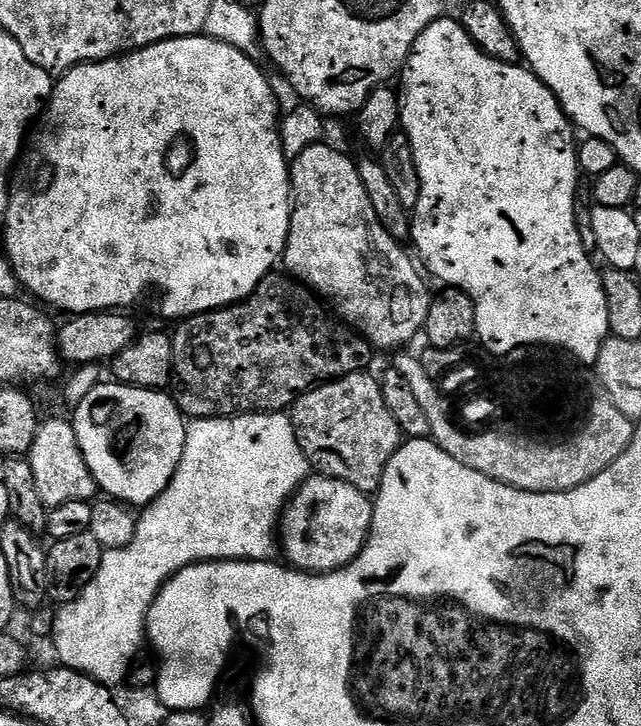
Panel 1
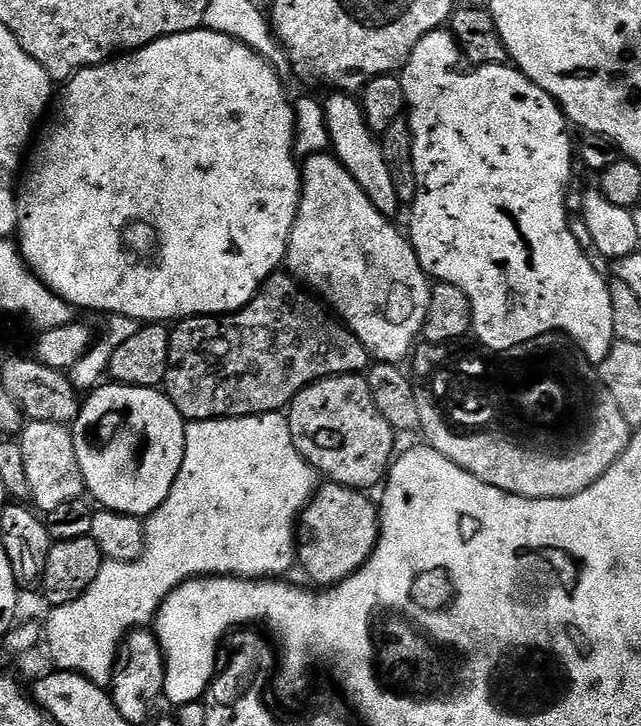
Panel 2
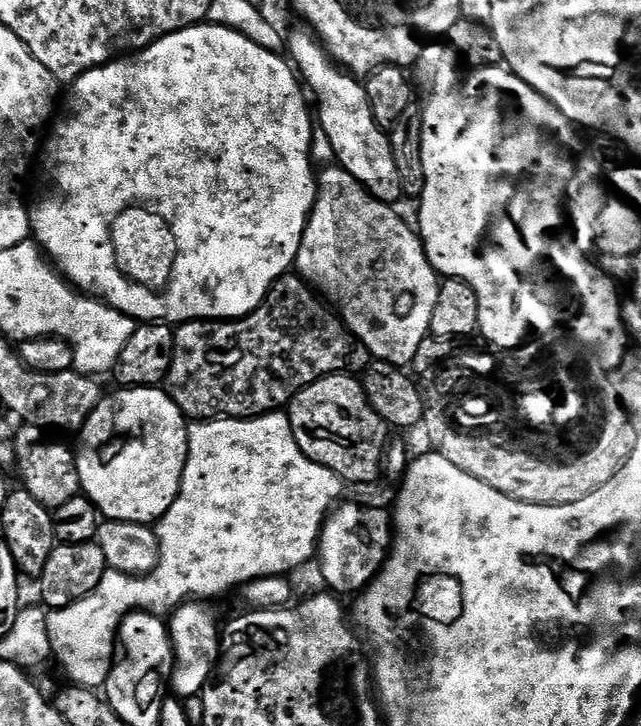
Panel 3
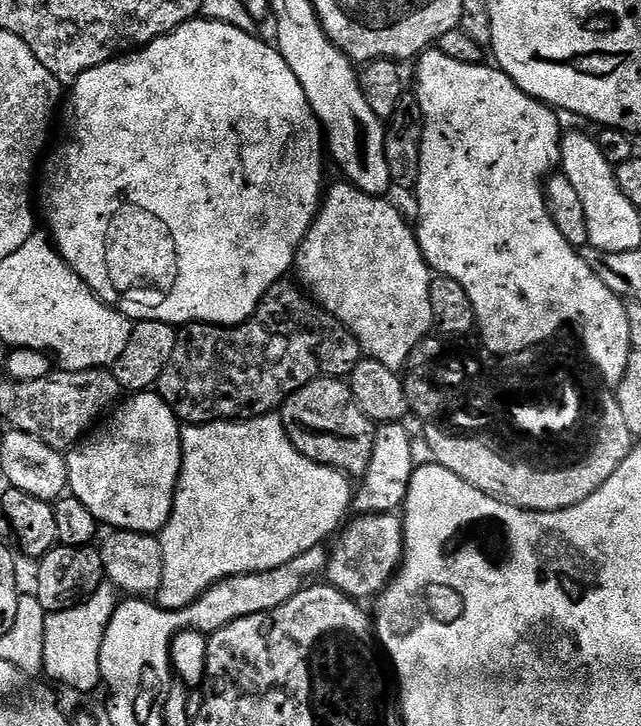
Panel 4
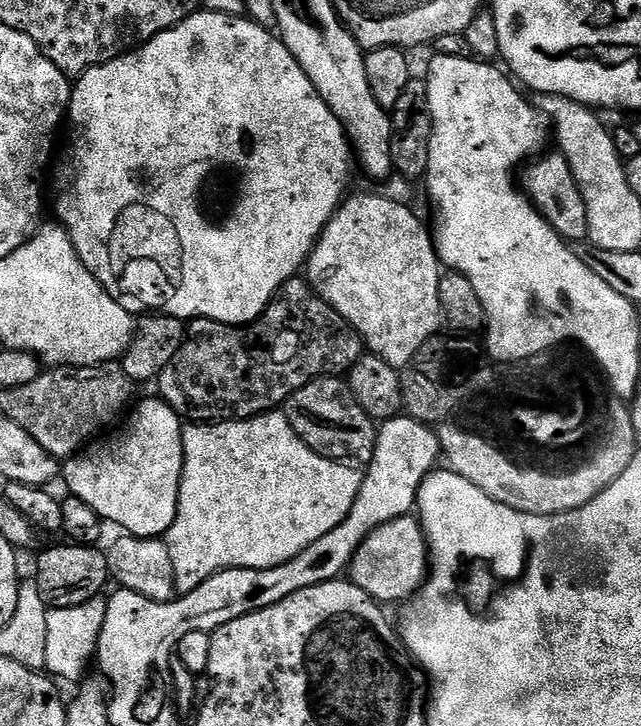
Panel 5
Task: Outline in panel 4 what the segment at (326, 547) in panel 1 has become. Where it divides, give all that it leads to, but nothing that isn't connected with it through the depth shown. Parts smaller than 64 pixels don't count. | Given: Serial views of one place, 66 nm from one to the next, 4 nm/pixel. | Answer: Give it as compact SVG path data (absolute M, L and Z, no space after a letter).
M390 512L360 514L355 518L357 520L349 519L335 537L336 545L330 548L328 557L326 580L339 592L364 602L367 596L372 598L383 591L389 579L396 575L398 568L391 560L399 561L404 555L404 526L401 517Z

